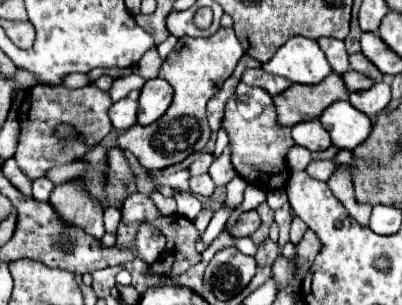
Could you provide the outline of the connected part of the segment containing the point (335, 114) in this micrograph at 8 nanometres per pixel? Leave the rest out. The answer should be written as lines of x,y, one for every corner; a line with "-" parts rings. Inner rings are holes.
337,100
323,110
319,122
331,136
331,144
337,148
353,150
371,132
371,120
355,110
347,100

